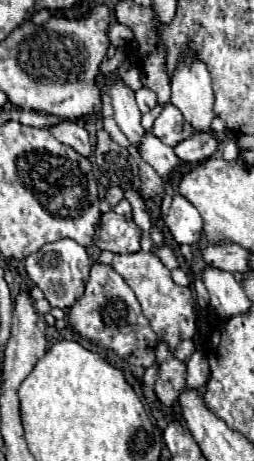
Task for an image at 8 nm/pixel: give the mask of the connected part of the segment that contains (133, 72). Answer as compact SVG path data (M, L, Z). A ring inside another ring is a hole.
M119 69L117 73L121 73L123 81L125 81L125 83L129 83L129 87L131 87L133 91L137 91L143 87L141 81L139 81L139 71L137 71L137 69L129 69L129 71Z

